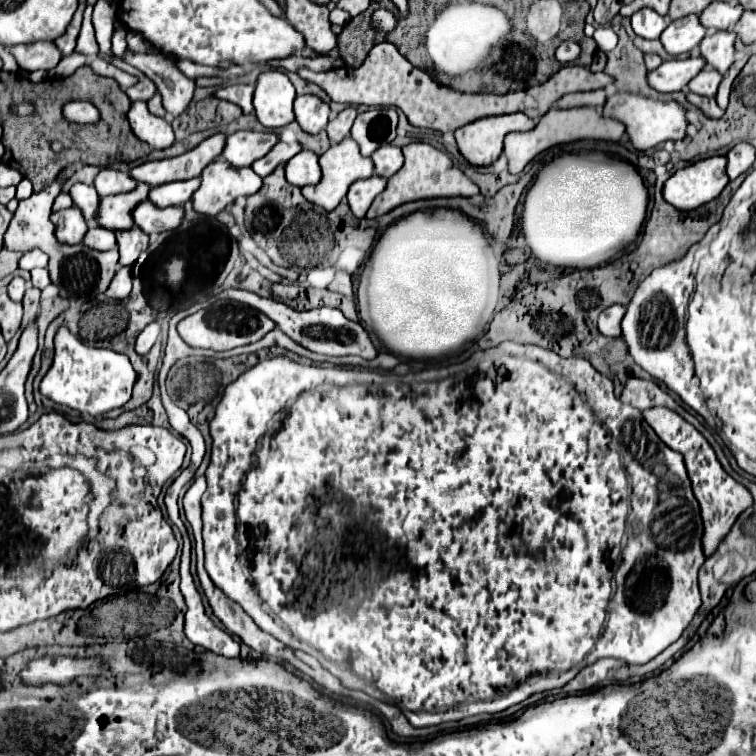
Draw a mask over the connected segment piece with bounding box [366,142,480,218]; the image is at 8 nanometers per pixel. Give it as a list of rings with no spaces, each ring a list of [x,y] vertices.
[[[416,142],[416,144],[408,144],[402,148],[404,152],[404,166],[388,178],[388,184],[384,188],[384,192],[380,192],[372,206],[368,208],[366,218],[378,218],[390,210],[394,210],[400,204],[406,202],[414,202],[414,200],[426,200],[426,198],[450,198],[450,196],[476,196],[480,190],[478,186],[464,176],[462,170],[458,170],[456,166],[452,166],[452,160],[446,152],[424,144],[424,142]]]

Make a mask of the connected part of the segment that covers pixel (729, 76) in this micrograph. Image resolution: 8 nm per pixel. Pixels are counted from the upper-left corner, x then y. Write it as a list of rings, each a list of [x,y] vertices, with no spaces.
[[[748,56],[738,58],[738,60],[734,62],[734,66],[728,68],[728,72],[724,74],[724,78],[722,78],[720,86],[718,86],[718,92],[716,92],[714,98],[716,98],[716,104],[718,104],[722,110],[728,106],[728,96],[730,96],[730,90],[732,90],[732,82],[734,82],[734,78],[738,76],[738,72],[742,70],[742,66],[746,64],[746,60],[748,60]]]

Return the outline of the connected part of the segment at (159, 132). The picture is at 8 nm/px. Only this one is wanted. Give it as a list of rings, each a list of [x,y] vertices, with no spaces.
[[[132,102],[128,112],[132,132],[150,148],[168,148],[174,142],[172,126],[166,118],[158,118],[146,110],[146,102]]]

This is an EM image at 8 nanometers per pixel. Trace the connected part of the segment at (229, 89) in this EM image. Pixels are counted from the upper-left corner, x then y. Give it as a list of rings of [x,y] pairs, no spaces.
[[[234,84],[234,86],[226,86],[226,88],[220,88],[214,96],[216,98],[222,98],[222,100],[228,100],[228,102],[234,102],[242,108],[244,114],[252,114],[254,112],[254,106],[252,106],[252,94],[254,94],[254,86],[246,86],[246,84]]]

